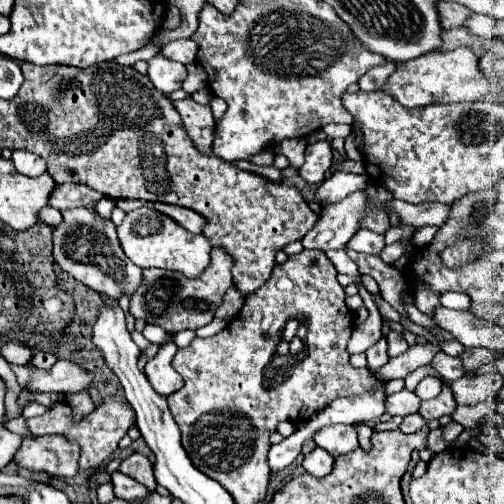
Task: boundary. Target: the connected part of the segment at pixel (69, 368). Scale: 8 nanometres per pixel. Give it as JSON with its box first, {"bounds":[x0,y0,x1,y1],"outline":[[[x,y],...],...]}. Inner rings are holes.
{"bounds":[25,361,93,395],"outline":[[[31,361],[27,363],[27,367],[33,371],[25,387],[29,393],[43,393],[43,391],[55,391],[63,395],[77,393],[87,389],[93,381],[91,373],[87,373],[85,369],[81,369],[71,361],[57,361],[49,371],[37,369]]]}

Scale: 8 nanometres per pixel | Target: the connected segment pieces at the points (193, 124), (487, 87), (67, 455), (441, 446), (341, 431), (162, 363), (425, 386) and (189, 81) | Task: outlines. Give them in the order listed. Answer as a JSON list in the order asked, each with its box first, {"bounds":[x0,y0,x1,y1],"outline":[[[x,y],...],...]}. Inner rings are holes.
[{"bounds":[173,97,215,153],"outline":[[[191,97],[185,101],[173,101],[173,107],[179,111],[187,135],[193,139],[195,147],[201,153],[213,153],[211,143],[213,143],[213,125],[215,119],[211,115],[209,105],[199,105]]]},{"bounds":[379,47,501,109],"outline":[[[469,47],[445,53],[431,51],[417,59],[399,63],[379,91],[387,91],[395,101],[399,101],[407,109],[425,107],[431,103],[457,103],[457,101],[479,101],[487,97],[497,97],[501,87],[485,79],[485,75],[481,75],[481,69],[477,69],[477,63],[479,59],[473,55],[473,51],[469,51]]]},{"bounds":[15,435,81,477],"outline":[[[45,435],[45,437],[37,437],[37,439],[25,437],[21,449],[15,455],[15,463],[19,467],[27,467],[33,471],[45,471],[51,477],[73,477],[79,469],[79,465],[77,465],[79,455],[81,455],[79,445],[75,441],[69,441],[63,435]]]},{"bounds":[427,427,448,454],"outline":[[[444,427],[430,430],[427,436],[427,447],[435,454],[448,448],[448,443],[442,438]]]},{"bounds":[313,425,359,457],"outline":[[[329,425],[329,427],[323,427],[313,437],[313,441],[317,443],[317,447],[325,449],[333,457],[347,455],[347,453],[351,453],[351,451],[355,451],[359,447],[357,429],[353,425]]]},{"bounds":[145,341,183,397],"outline":[[[169,341],[169,343],[161,345],[157,355],[153,359],[149,359],[145,365],[145,375],[147,375],[149,383],[163,397],[167,397],[183,387],[181,375],[171,365],[175,353],[177,353],[177,345],[173,341]]]},{"bounds":[415,377,443,401],"outline":[[[425,377],[417,387],[415,387],[415,395],[421,399],[421,401],[427,401],[427,399],[433,399],[441,393],[443,389],[443,383],[437,379],[437,377]]]},{"bounds":[183,63,207,93],"outline":[[[189,63],[187,65],[187,79],[183,83],[183,89],[187,93],[195,93],[199,89],[205,89],[207,87],[207,73],[201,65],[197,63]]]}]

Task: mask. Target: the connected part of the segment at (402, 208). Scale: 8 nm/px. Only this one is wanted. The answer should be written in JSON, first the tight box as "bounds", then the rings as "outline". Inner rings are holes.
{"bounds":[385,201,451,229],"outline":[[[391,201],[385,205],[387,213],[389,211],[397,211],[399,219],[407,225],[413,225],[415,229],[423,227],[423,225],[435,225],[441,227],[441,223],[447,221],[451,207],[443,205],[443,203],[421,203],[421,205],[409,205],[405,201]]]}

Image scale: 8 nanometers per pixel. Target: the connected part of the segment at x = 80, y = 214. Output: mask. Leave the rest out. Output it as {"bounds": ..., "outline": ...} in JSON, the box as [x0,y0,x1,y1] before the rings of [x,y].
{"bounds":[53,207,141,299],"outline":[[[87,207],[65,209],[61,215],[63,223],[53,227],[53,261],[79,283],[97,293],[105,293],[113,299],[119,299],[121,295],[131,297],[141,283],[141,269],[137,269],[121,251],[113,221],[103,219]]]}

